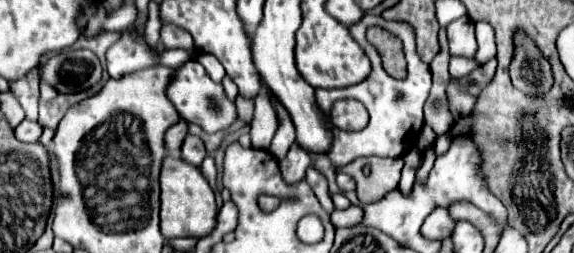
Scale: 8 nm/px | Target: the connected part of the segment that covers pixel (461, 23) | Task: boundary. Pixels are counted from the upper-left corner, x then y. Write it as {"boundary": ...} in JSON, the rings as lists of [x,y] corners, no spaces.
{"boundary":[[[461,17],[453,21],[447,27],[447,37],[449,37],[449,49],[451,55],[463,55],[463,57],[473,57],[477,43],[475,43],[475,31],[473,31],[473,21],[469,17]]]}

